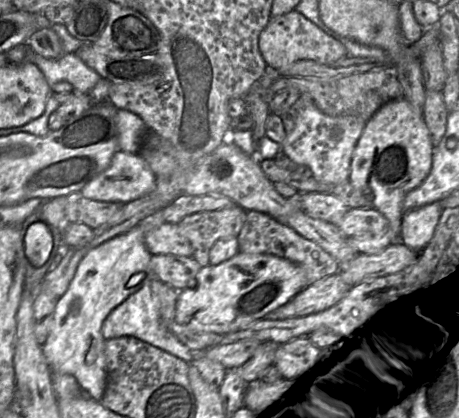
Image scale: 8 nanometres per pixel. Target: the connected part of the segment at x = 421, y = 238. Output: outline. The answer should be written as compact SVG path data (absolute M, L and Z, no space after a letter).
M433 202L404 213L400 242L419 254L432 239L442 210L440 202Z

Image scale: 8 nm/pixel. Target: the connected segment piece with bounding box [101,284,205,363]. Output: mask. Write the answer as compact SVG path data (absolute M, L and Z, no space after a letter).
M148 284L130 295L123 303L113 309L102 324L102 335L105 340L122 336L132 336L149 343L188 363L203 357L205 351L193 351L186 347L162 320L157 301Z

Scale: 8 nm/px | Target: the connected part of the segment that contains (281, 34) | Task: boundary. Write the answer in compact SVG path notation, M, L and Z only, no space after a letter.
M295 9L270 18L259 36L258 45L268 66L269 74L298 60L312 60L321 64L330 64L348 57L347 50L341 41L323 32Z

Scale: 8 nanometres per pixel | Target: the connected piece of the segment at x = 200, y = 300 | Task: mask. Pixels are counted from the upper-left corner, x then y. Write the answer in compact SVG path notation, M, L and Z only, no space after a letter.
M241 252L218 265L205 266L197 273L196 280L193 289L179 291L175 324L219 335L238 331L265 318L307 286L305 271L291 261L270 254Z

